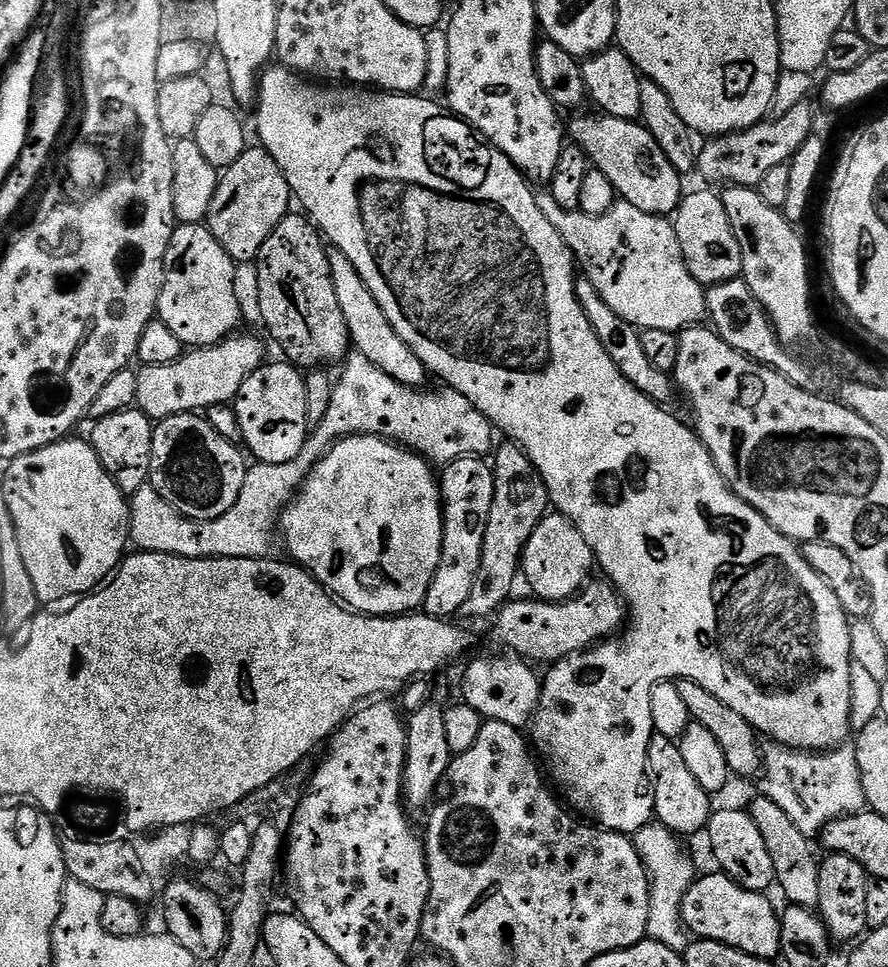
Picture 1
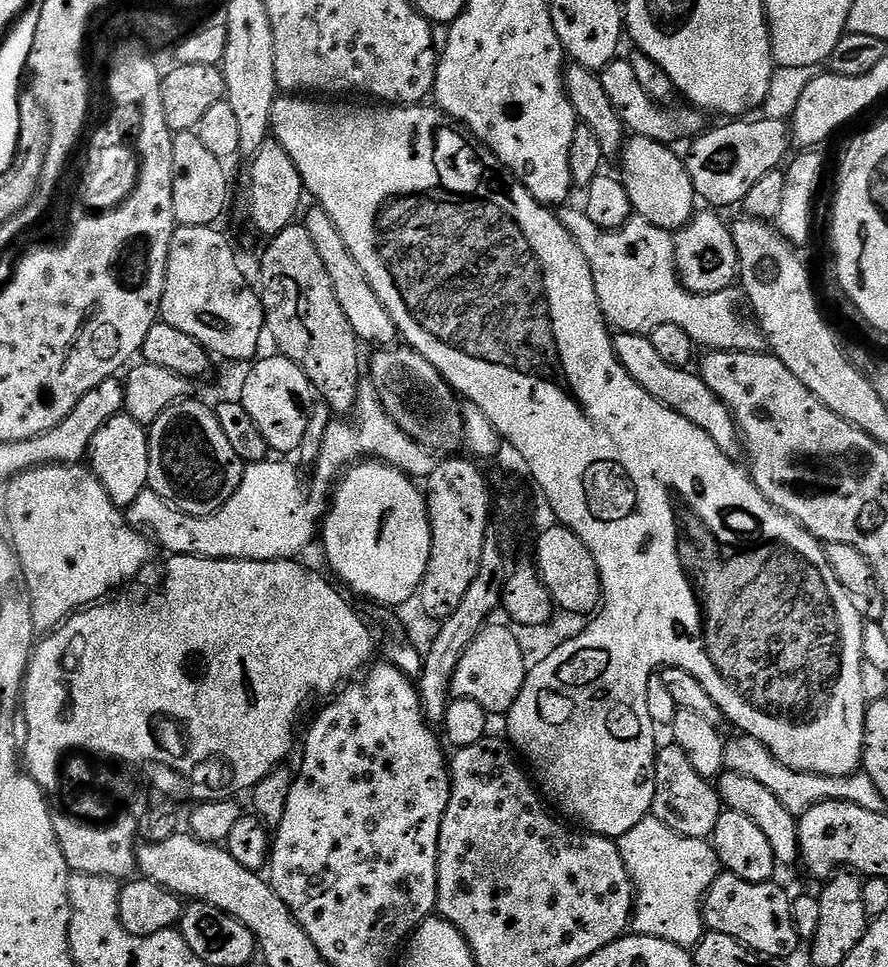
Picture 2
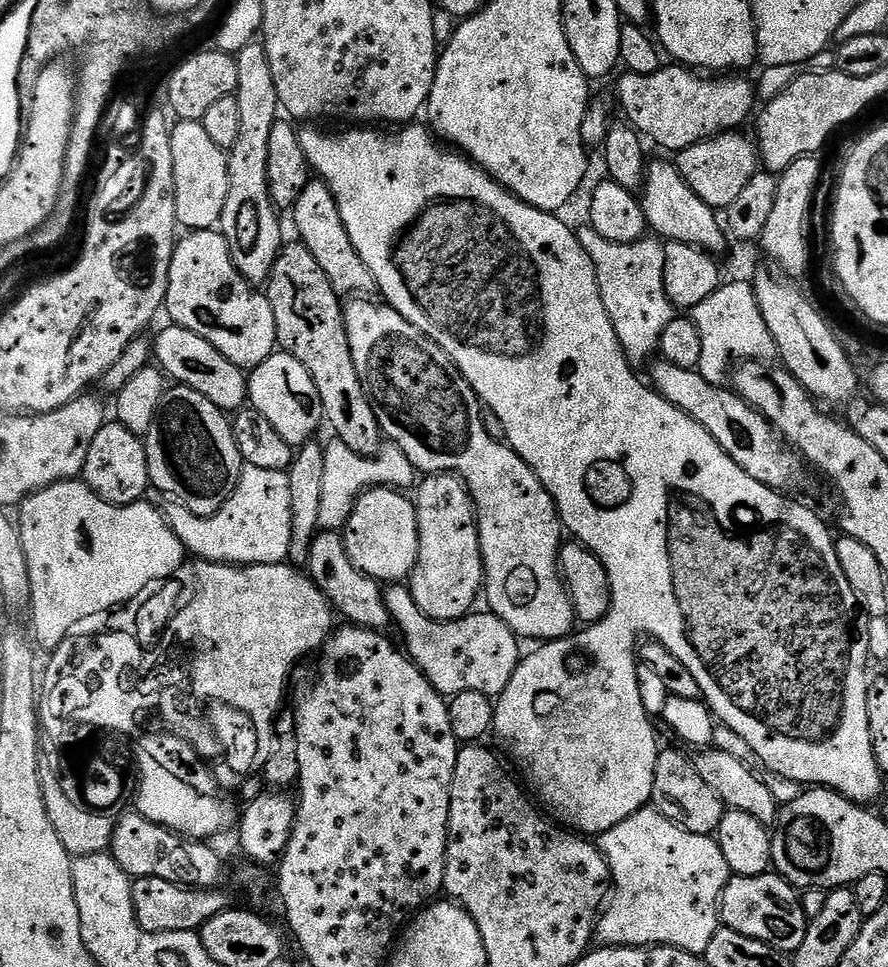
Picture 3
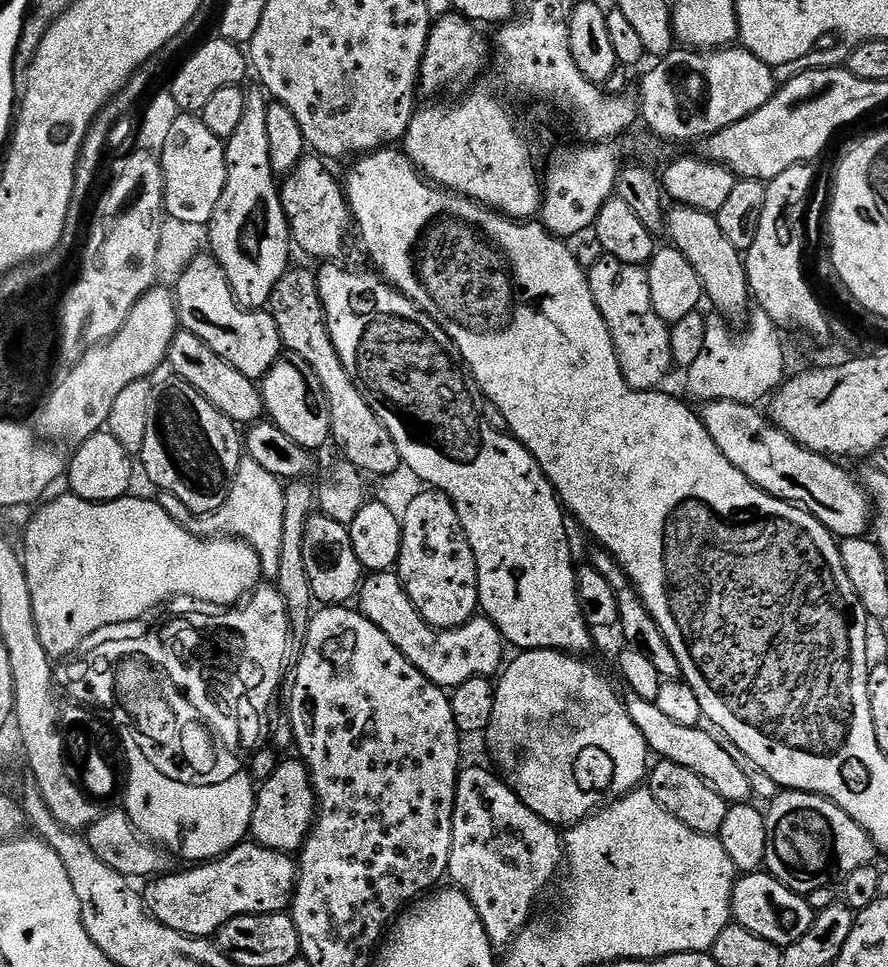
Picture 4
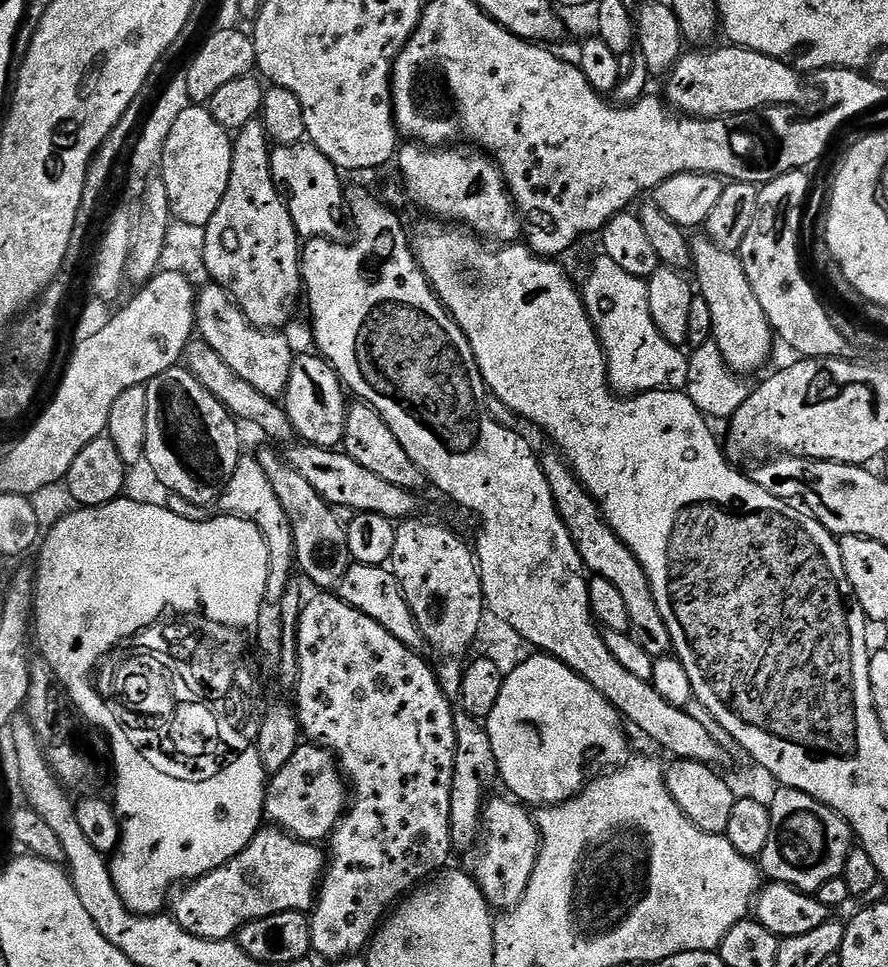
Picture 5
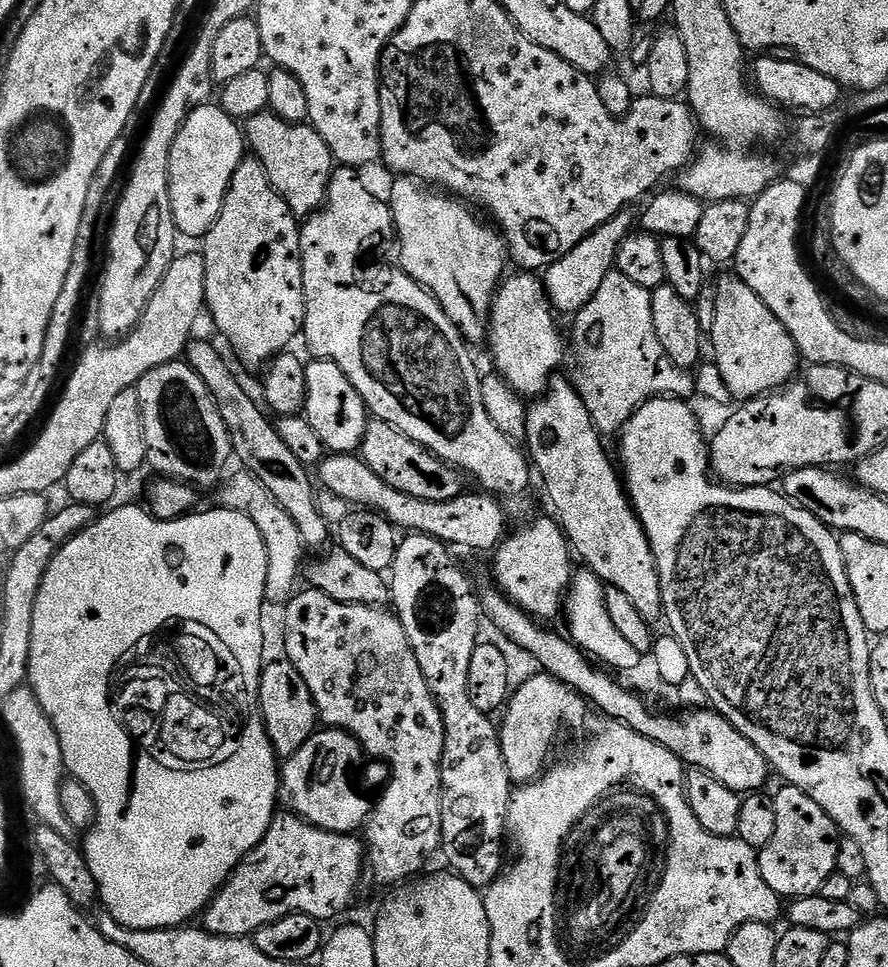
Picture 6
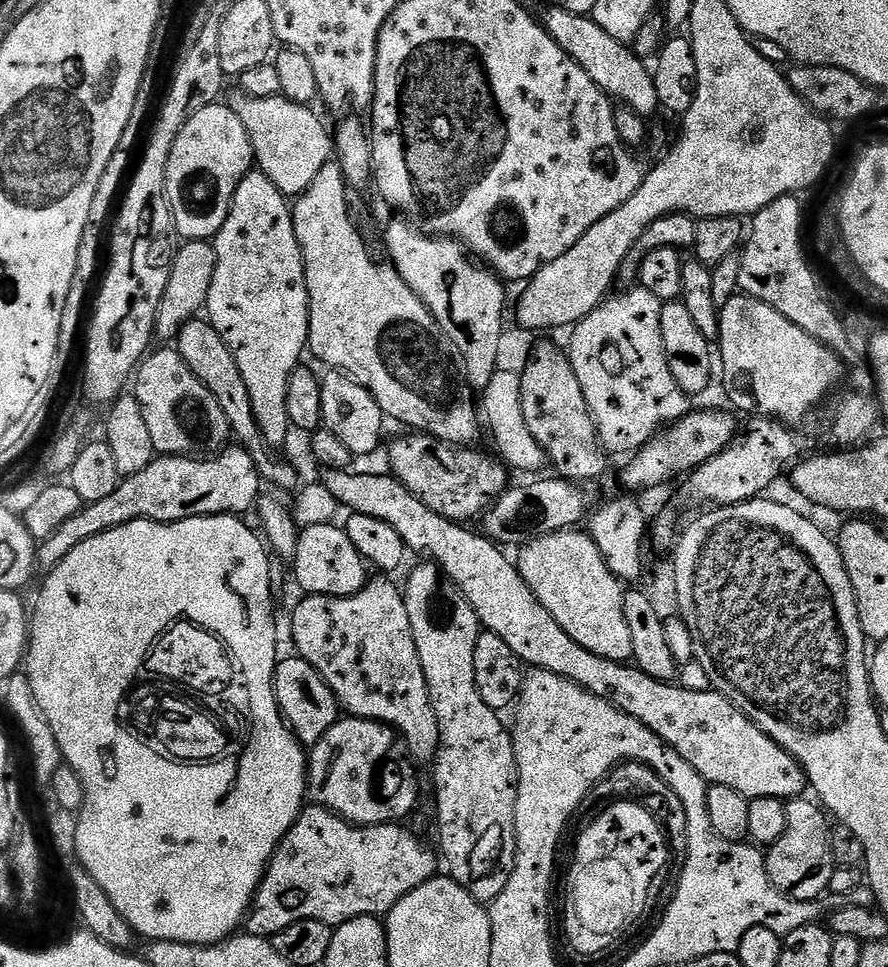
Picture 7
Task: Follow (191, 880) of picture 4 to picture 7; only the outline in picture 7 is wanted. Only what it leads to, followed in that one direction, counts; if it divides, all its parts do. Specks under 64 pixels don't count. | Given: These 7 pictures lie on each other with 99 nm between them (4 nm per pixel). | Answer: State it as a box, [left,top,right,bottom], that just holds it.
[246,806,437,938]

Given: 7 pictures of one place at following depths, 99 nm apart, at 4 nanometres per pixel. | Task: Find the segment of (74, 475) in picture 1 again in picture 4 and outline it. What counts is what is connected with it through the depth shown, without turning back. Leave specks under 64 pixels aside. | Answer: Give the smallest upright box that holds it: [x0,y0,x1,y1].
[22,494,261,652]

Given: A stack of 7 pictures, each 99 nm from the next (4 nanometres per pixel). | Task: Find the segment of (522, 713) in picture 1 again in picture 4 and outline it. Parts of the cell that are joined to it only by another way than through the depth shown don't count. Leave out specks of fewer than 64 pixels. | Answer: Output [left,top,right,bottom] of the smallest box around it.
[358,570,506,690]

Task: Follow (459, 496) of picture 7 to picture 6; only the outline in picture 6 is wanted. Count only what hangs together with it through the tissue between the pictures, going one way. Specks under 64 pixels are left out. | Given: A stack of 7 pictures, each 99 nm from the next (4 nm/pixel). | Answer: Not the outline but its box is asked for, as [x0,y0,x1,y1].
[358,418,461,502]

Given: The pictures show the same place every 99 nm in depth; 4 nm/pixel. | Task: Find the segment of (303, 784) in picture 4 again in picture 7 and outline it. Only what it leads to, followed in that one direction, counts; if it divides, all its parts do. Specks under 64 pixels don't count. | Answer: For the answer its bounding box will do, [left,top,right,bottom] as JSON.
[307,715,420,826]

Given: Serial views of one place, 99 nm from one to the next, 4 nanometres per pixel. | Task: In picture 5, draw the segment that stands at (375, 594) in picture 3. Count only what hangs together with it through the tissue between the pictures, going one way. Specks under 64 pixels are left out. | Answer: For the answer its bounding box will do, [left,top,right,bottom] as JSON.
[255,447,354,589]

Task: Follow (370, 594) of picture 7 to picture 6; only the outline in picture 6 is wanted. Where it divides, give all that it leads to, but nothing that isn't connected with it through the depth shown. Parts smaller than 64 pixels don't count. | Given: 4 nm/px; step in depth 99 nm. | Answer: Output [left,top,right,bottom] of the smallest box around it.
[283,587,444,886]

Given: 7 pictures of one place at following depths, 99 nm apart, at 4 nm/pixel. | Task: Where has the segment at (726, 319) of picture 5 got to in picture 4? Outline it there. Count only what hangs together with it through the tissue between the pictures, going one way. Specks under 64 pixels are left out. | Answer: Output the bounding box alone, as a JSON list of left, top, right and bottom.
[666,204,750,322]

